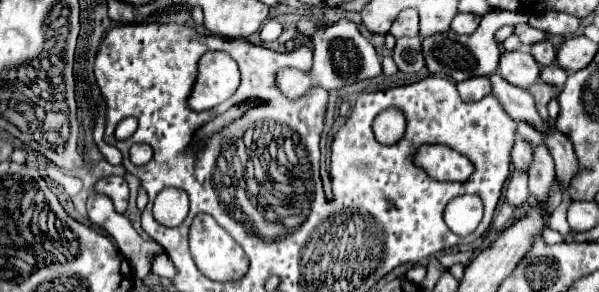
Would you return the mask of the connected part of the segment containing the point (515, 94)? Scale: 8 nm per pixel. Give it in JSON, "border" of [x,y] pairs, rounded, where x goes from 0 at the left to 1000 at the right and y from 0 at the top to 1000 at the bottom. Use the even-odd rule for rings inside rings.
{"border":[[[821,250],[818,277],[821,277],[821,318],[831,332],[838,366],[845,373],[845,387],[858,414],[881,414],[895,442],[912,449],[915,421],[902,408],[902,394],[891,366],[891,339],[878,305],[868,305],[861,291],[848,291],[848,277],[841,277],[835,264],[835,250]]]}

